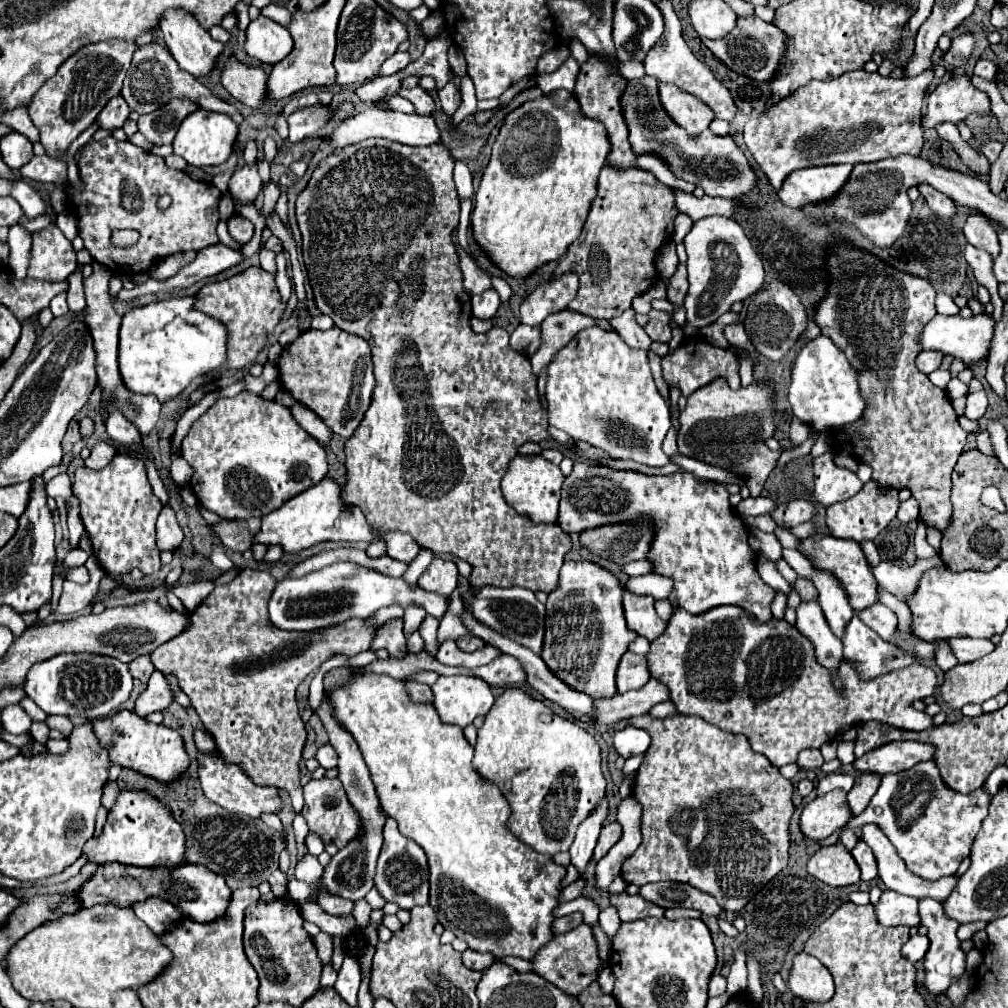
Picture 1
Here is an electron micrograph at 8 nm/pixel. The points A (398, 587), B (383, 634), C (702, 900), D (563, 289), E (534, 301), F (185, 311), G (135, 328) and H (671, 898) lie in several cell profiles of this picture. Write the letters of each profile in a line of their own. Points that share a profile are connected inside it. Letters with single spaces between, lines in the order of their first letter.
A
B
C H
D E
F G

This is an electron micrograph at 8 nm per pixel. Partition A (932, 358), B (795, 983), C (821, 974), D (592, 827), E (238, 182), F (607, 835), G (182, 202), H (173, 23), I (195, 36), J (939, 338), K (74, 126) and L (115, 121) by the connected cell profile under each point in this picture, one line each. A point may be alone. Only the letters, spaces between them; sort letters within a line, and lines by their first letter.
A
B C
D
E
F
G
H I
J
K
L

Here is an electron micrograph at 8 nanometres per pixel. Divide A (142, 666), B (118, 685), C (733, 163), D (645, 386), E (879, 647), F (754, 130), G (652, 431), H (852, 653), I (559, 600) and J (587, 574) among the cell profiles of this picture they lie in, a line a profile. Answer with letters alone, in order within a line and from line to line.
A
B
C
D G
E H
F
I J

